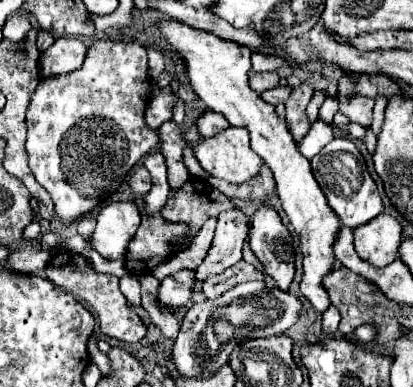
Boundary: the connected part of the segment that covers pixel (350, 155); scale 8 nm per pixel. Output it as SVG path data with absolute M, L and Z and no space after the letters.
M333 138L331 144L327 144L317 156L311 158L311 170L327 198L327 204L337 214L337 218L349 228L363 226L383 212L383 202L377 192L377 186L367 172L363 156L351 140Z

